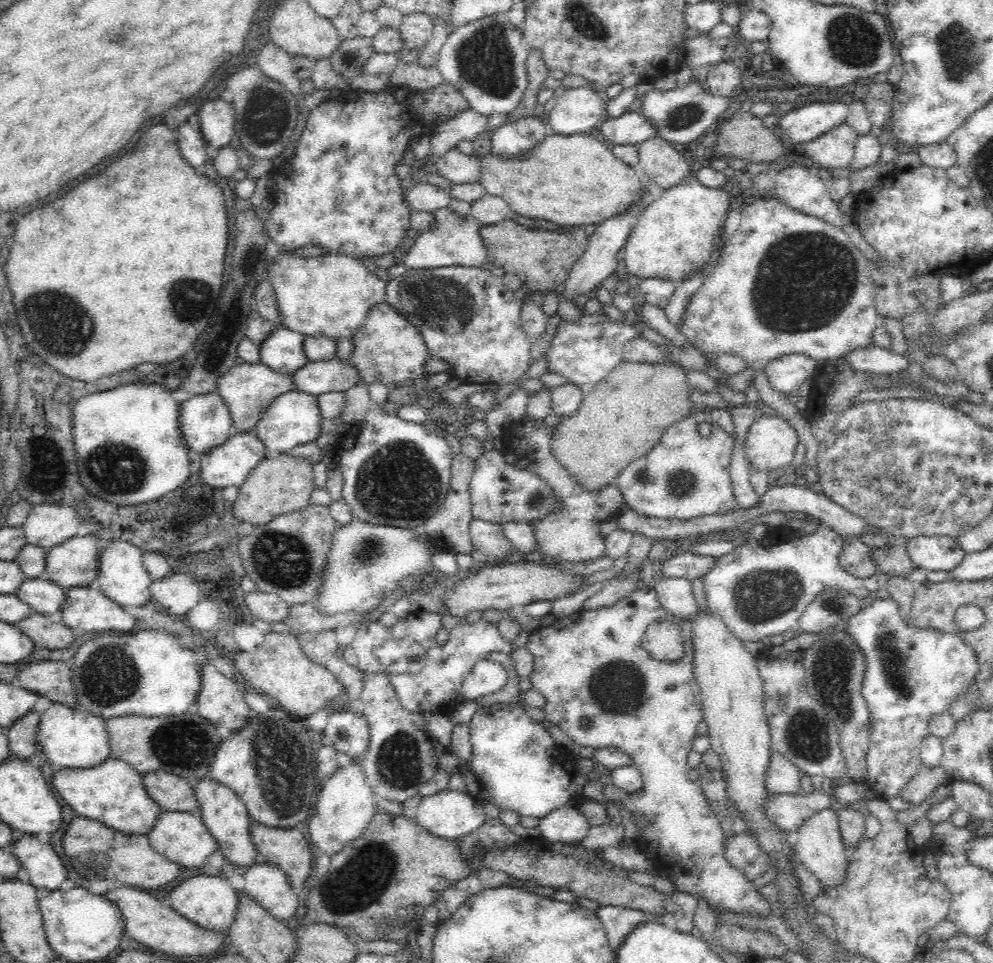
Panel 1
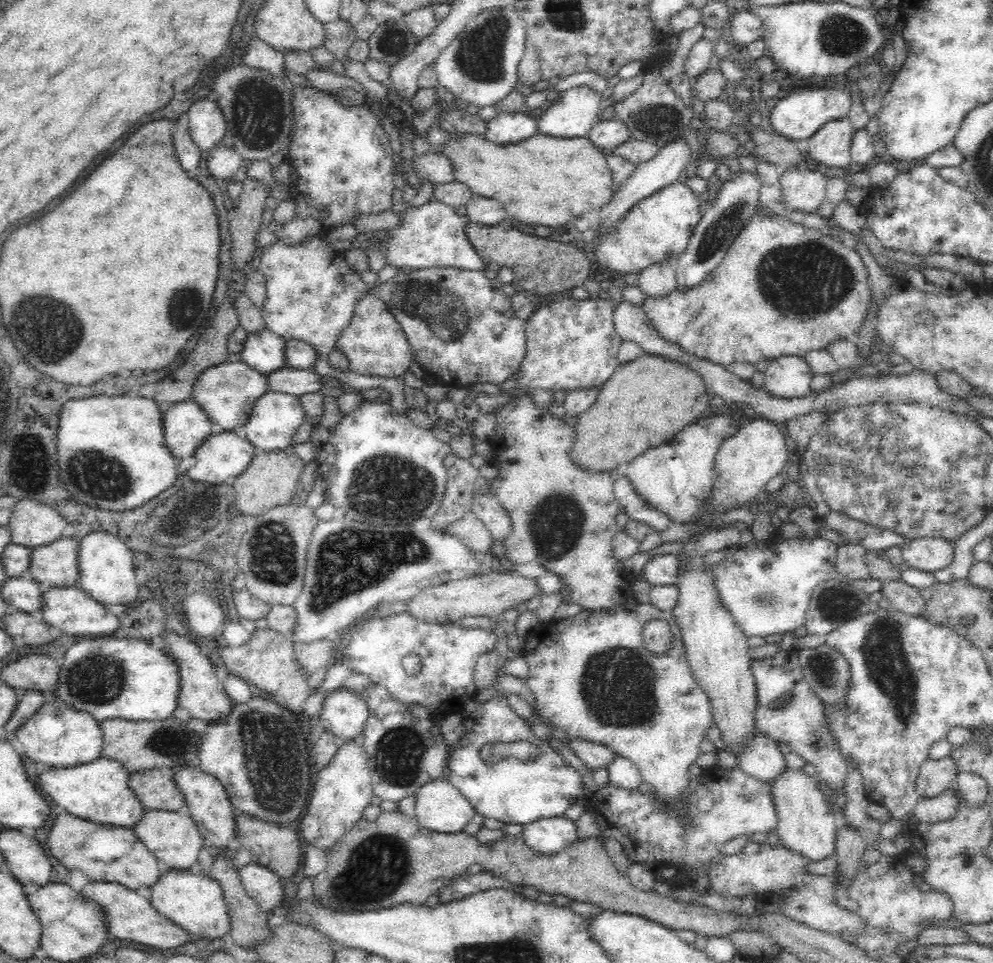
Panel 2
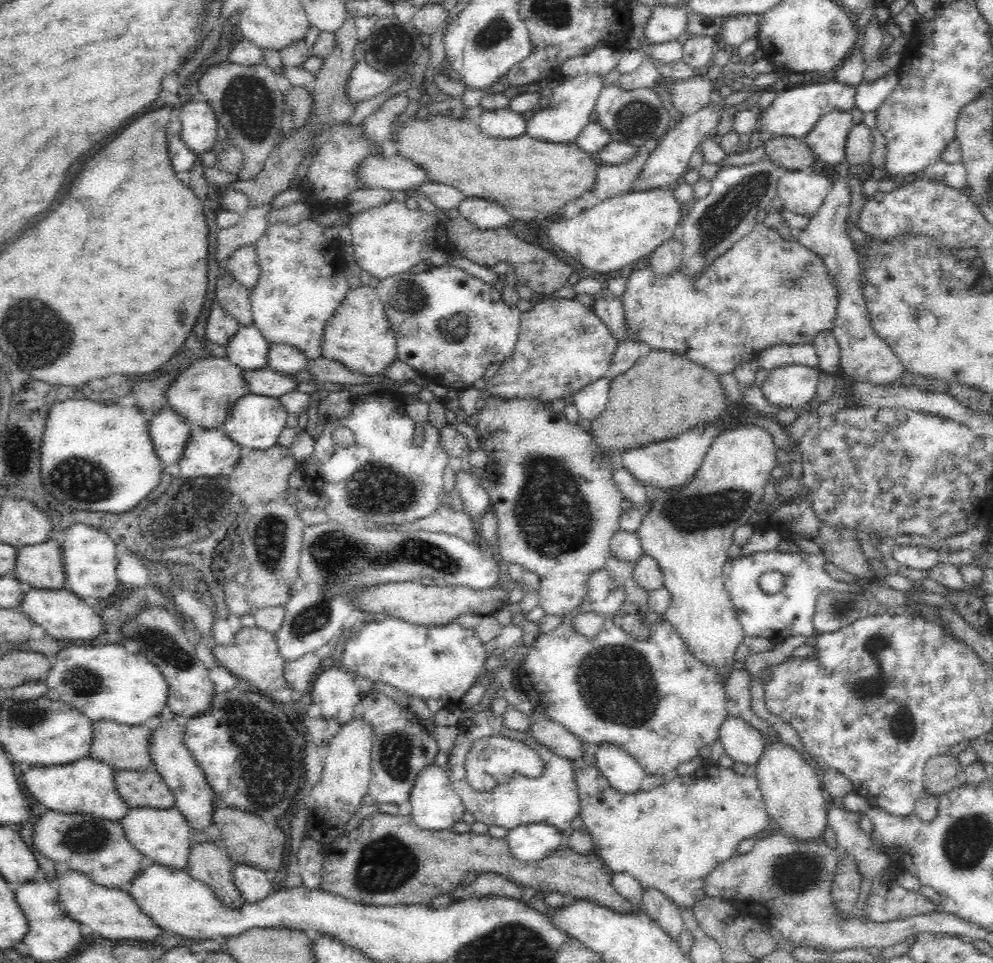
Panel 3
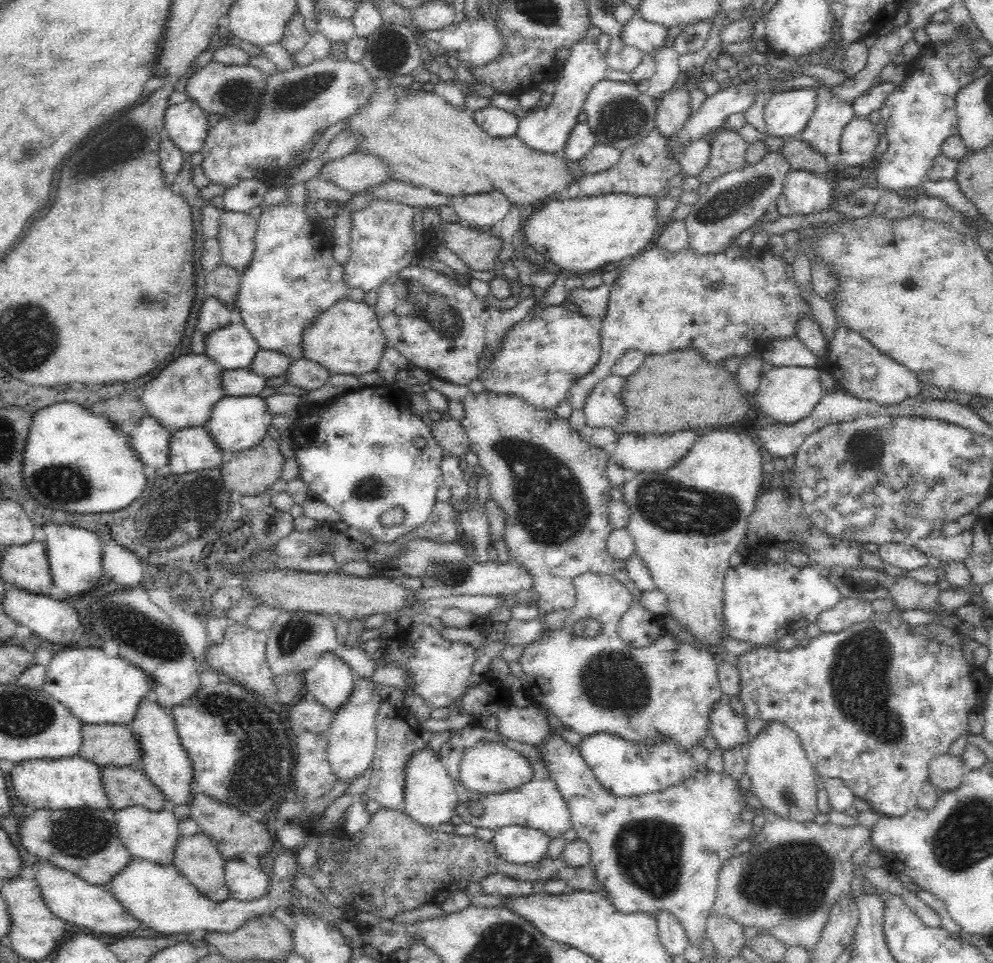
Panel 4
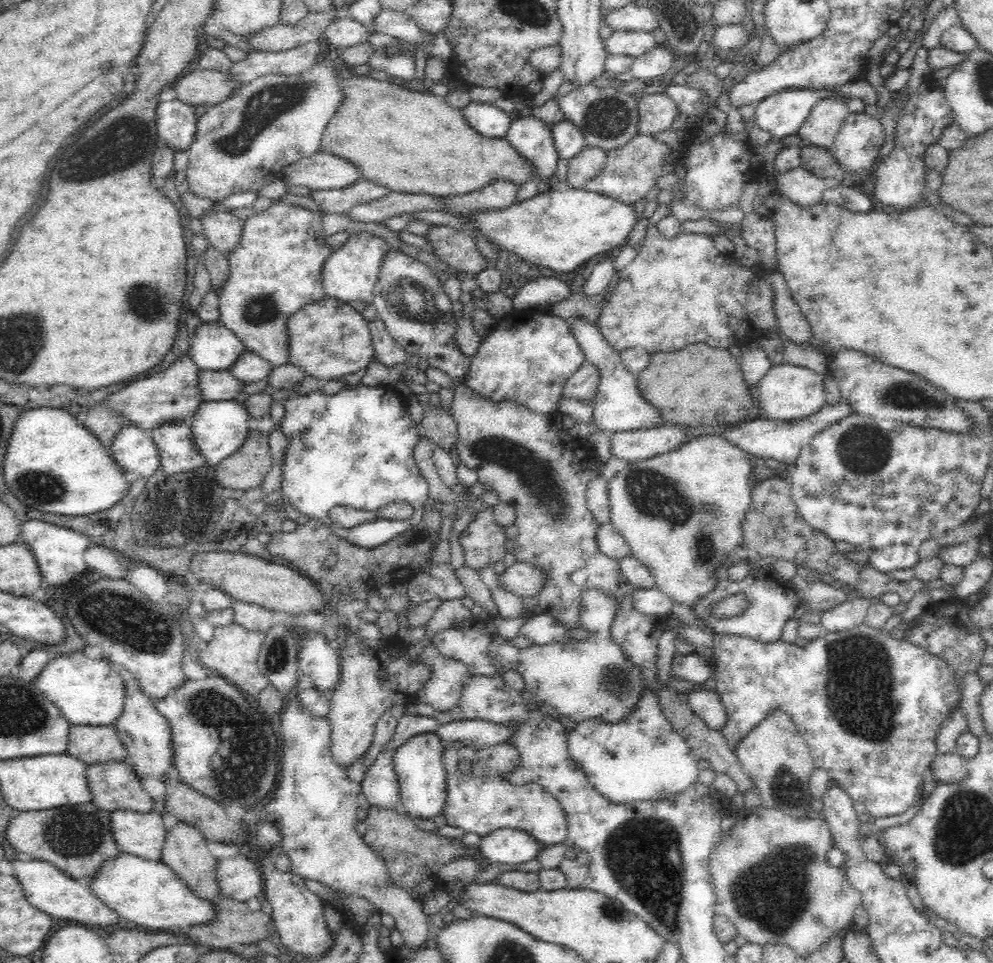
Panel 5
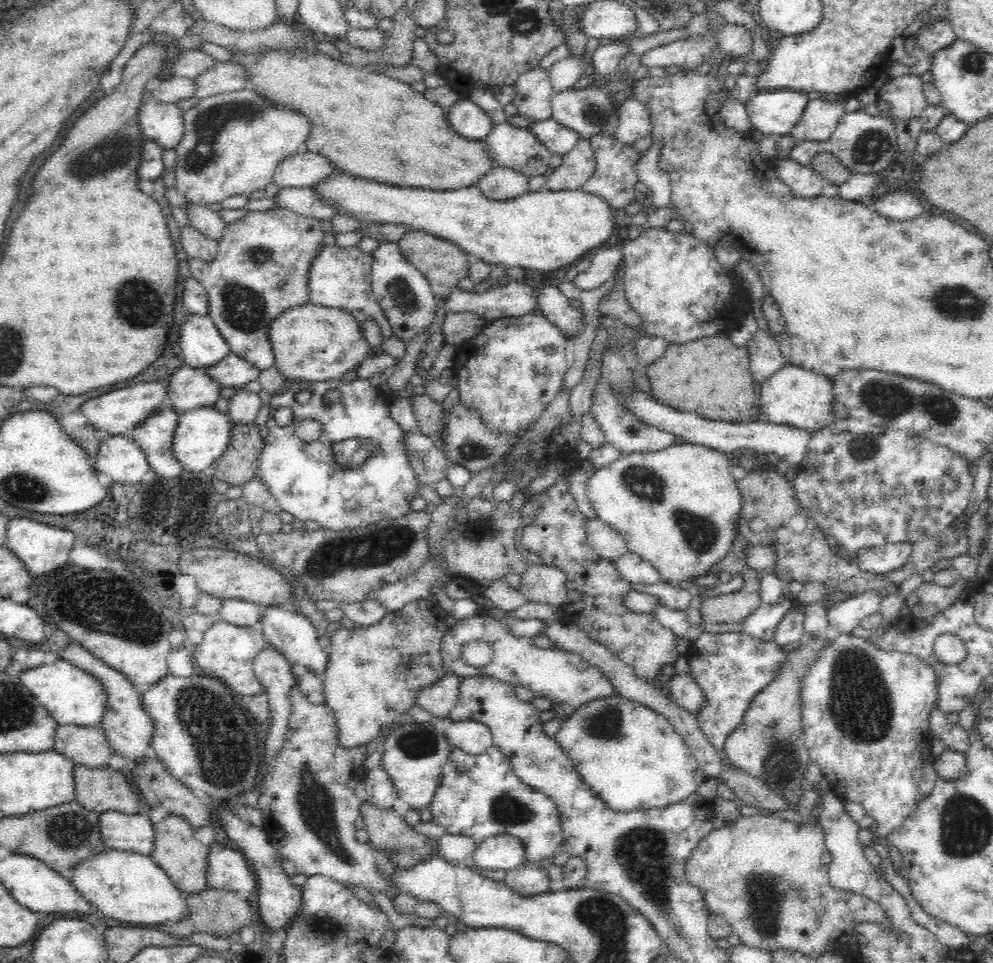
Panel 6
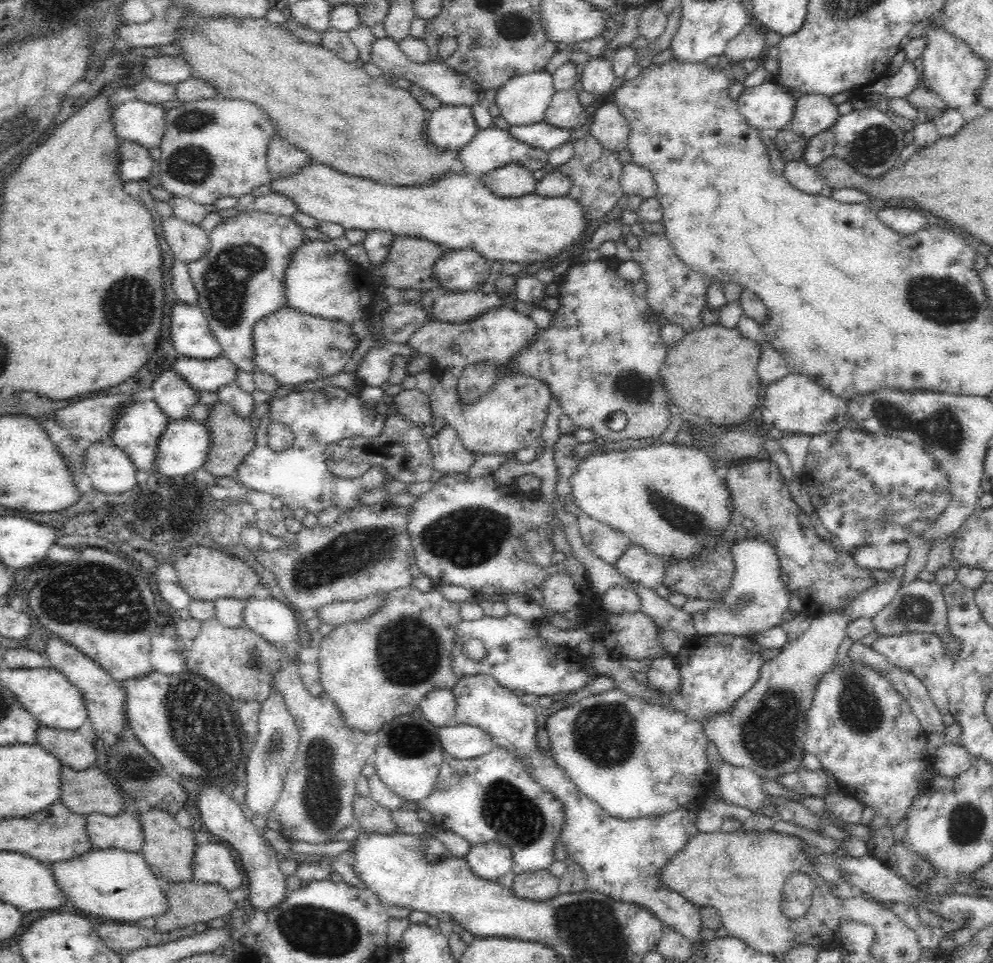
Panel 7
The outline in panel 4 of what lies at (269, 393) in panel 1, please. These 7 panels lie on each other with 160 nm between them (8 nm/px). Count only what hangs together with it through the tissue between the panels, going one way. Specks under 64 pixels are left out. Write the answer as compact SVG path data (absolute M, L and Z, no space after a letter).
M186 354L180 356L178 360L174 360L166 370L162 370L152 382L148 382L142 390L140 390L138 399L144 403L146 407L146 416L156 418L157 422L167 428L167 431L174 432L187 427L203 427L209 422L213 406L224 397L221 386L222 366L214 363L212 359L207 358L204 354Z

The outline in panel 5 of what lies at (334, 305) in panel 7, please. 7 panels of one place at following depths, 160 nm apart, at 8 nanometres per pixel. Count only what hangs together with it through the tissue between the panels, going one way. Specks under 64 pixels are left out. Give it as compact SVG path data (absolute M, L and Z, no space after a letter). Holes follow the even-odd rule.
M364 231L350 235L342 246L331 250L329 258L322 266L326 298L336 298L346 304L353 301L361 301L366 305L373 304L373 291L380 273L380 262L387 251L388 244L382 237ZM374 320L369 325L375 356L384 366L394 366L407 359L407 353L396 343L385 327L385 323Z

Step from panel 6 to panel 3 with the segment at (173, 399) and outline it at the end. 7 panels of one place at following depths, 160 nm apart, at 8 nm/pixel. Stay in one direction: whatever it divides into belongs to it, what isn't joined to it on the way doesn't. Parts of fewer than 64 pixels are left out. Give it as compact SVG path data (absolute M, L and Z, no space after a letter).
M270 366L260 370L245 370L244 377L250 383L250 392L254 394L280 397L298 390L294 373L280 373Z

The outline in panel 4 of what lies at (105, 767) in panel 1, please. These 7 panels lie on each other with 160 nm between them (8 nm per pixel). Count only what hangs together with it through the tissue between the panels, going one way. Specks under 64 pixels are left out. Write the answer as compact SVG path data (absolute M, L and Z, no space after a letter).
M82 756L36 759L17 764L10 772L12 788L27 810L108 809L109 798L101 779L101 767Z

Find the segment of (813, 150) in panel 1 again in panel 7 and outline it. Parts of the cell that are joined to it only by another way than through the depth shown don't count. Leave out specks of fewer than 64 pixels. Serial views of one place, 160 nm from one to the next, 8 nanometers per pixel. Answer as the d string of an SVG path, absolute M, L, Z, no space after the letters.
M797 94L796 106L786 128L800 136L816 136L838 120L837 104L823 94Z

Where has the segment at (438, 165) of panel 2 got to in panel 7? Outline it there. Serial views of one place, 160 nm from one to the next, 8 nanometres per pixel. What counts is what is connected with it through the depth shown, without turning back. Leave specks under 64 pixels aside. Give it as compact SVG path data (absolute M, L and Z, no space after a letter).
M277 135L270 136L266 144L266 162L273 176L284 178L298 172L298 168L310 164L313 160L308 153Z

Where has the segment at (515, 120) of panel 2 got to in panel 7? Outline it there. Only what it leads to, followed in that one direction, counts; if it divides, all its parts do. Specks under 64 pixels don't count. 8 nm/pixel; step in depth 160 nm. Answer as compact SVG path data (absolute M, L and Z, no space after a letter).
M444 106L431 111L424 137L436 149L459 149L468 144L478 131L468 106Z

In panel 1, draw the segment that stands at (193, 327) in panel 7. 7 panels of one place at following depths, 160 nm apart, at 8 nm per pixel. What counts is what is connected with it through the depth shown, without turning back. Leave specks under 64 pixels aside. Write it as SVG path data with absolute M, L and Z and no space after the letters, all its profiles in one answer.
M286 326L275 328L266 343L260 347L260 362L266 363L275 371L294 373L300 370L310 362L305 350L305 336Z

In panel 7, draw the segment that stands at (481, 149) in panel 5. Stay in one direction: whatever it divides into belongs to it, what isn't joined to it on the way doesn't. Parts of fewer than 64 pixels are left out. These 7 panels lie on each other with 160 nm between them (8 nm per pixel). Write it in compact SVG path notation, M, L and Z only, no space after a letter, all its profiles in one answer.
M167 1L167 6L163 11L170 7L176 7L180 11L180 24L178 24L178 36L174 38L174 42L170 42L171 45L177 45L180 48L180 57L192 67L192 74L190 77L202 80L207 84L210 84L217 92L216 98L218 99L236 99L246 100L254 103L258 108L262 109L262 112L266 113L274 121L274 129L276 134L282 137L284 140L293 144L296 148L303 150L312 157L313 161L322 163L340 172L351 174L352 176L363 176L364 178L371 178L380 184L390 184L392 186L416 186L416 184L422 184L422 182L428 182L428 180L436 180L438 176L442 176L444 172L461 172L459 165L456 165L458 158L458 149L436 149L434 145L430 145L424 137L424 126L426 126L426 120L430 116L431 111L424 109L414 97L410 94L410 91L406 91L401 86L393 83L389 79L376 79L366 73L362 67L358 67L355 62L346 62L342 60L338 55L331 50L324 48L321 44L306 43L300 38L290 32L286 26L278 23L272 23L268 21L264 16L262 18L229 18L229 16L201 16L199 12L183 6L183 4L177 4L177 2Z

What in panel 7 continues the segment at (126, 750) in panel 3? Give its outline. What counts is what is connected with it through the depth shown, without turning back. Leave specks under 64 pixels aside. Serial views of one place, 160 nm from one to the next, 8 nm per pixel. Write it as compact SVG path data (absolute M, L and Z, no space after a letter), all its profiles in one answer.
M46 726L36 728L36 742L52 754L62 766L85 770L96 763L96 748L77 730L60 730Z

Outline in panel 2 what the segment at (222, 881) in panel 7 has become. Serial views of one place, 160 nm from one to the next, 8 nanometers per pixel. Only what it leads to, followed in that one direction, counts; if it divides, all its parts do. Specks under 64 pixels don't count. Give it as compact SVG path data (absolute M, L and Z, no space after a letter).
M248 863L239 870L243 888L262 911L273 912L284 902L283 880L260 863Z

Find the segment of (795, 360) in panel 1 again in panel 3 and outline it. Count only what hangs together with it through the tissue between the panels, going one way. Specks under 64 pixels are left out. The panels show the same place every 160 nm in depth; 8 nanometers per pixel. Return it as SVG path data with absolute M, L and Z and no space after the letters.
M785 364L784 366L769 370L760 388L768 401L772 402L775 406L782 406L783 408L802 408L810 403L811 398L814 398L820 373L820 369L810 368L803 364Z

